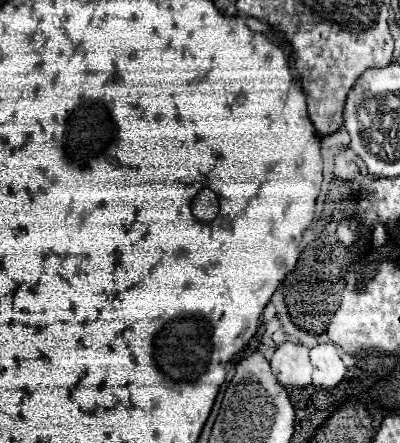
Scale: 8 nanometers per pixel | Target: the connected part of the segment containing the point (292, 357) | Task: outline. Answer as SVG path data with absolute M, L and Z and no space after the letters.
M283 342L271 356L271 370L285 388L303 388L311 384L309 350L301 344Z

